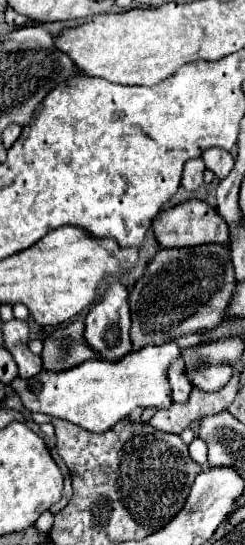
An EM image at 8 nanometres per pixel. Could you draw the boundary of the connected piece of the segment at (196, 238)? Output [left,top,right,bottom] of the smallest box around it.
[152,199,228,247]

